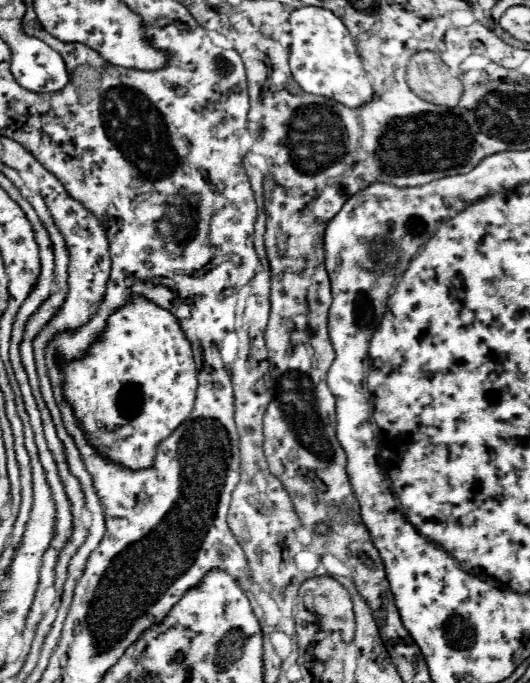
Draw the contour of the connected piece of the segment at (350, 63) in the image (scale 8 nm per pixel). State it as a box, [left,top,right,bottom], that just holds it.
[290,6,376,108]

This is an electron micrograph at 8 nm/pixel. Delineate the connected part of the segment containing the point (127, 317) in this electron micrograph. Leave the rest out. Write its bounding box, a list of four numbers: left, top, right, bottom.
[58,296,198,472]

